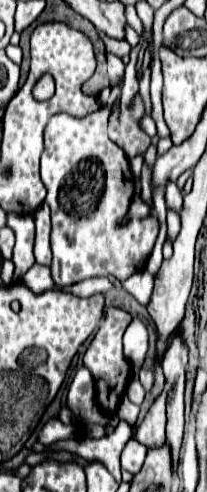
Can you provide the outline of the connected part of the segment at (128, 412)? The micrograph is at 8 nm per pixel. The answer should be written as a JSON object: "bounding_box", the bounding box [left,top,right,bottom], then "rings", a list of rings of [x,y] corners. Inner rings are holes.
{"bounding_box":[117,393,140,425],"rings":[[[125,393],[120,399],[120,405],[118,405],[117,415],[120,420],[125,420],[130,425],[134,425],[137,421],[140,412],[140,407],[129,401],[127,394]]]}

